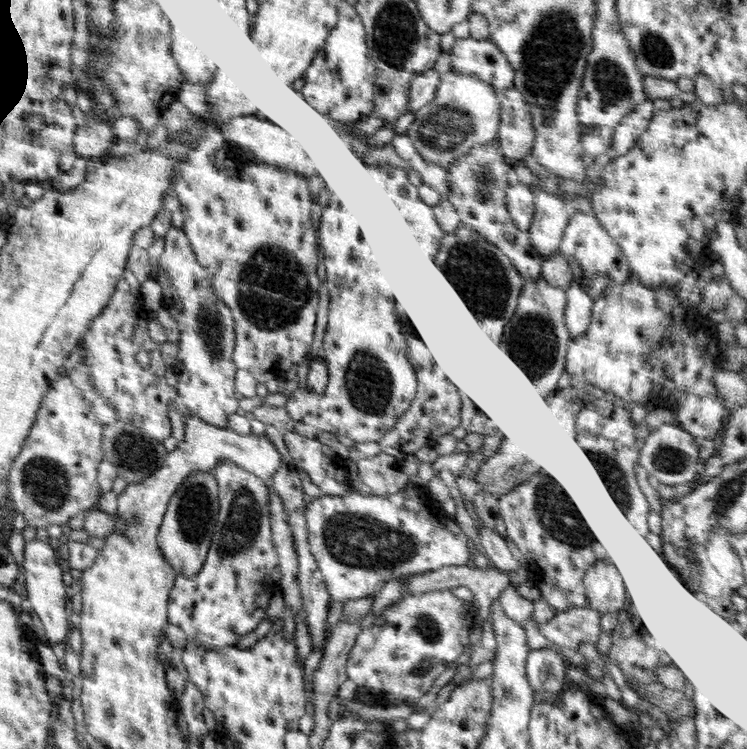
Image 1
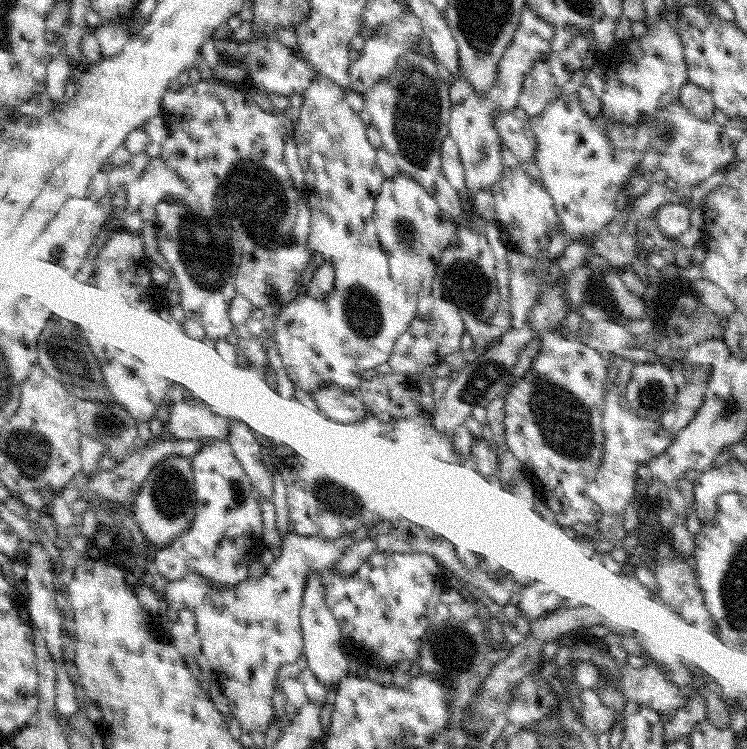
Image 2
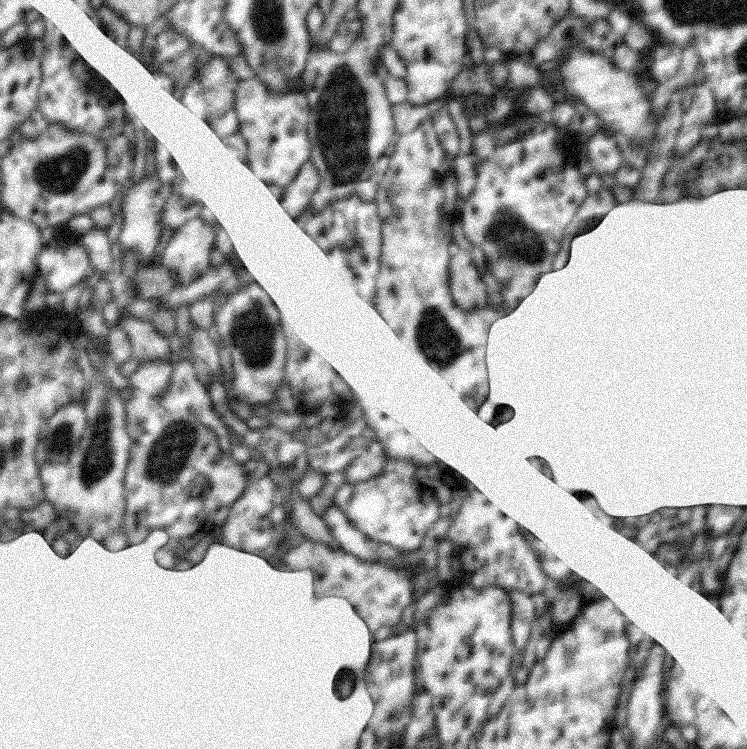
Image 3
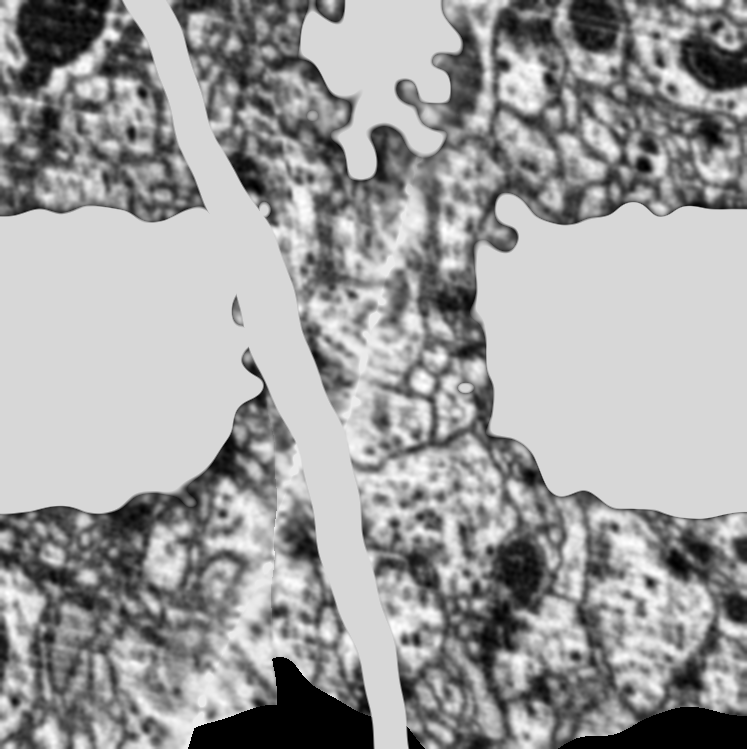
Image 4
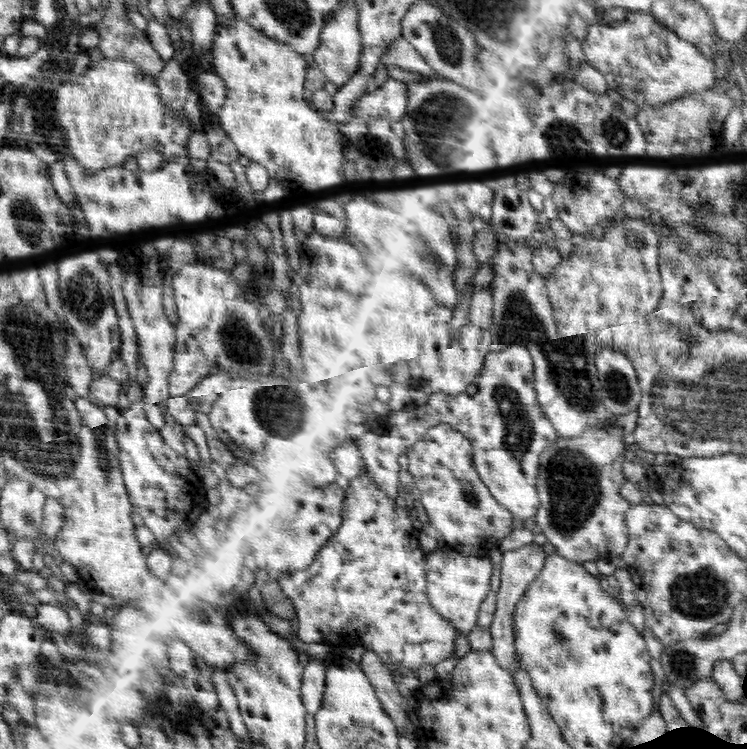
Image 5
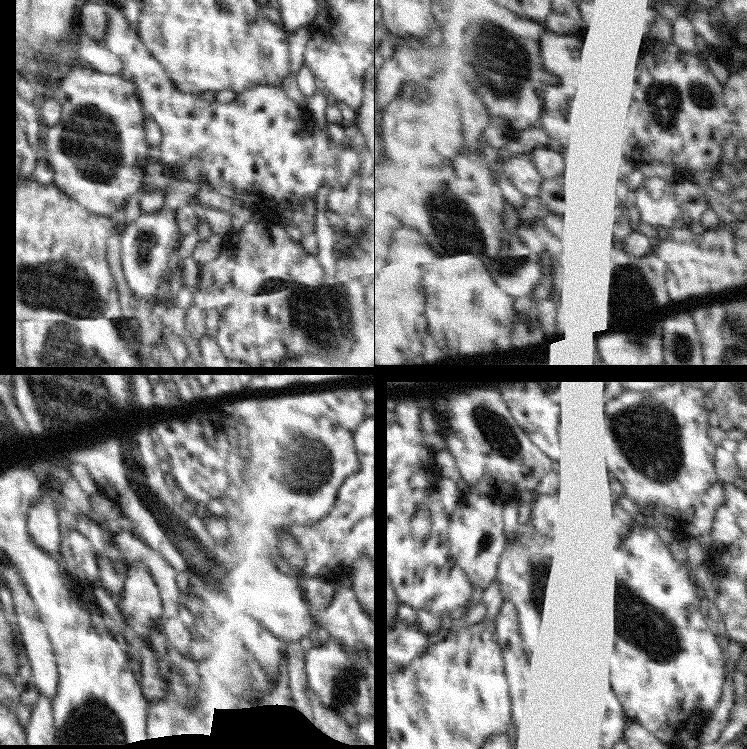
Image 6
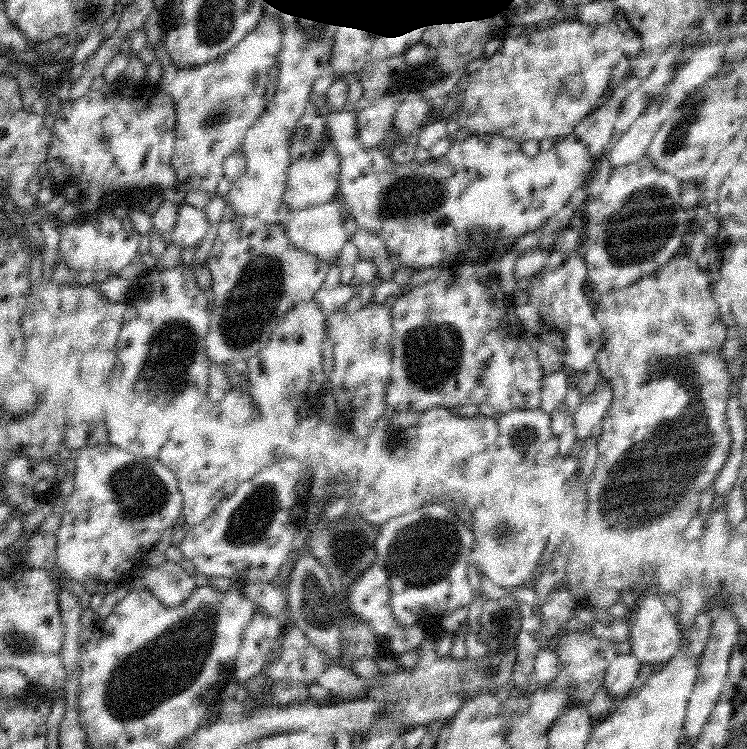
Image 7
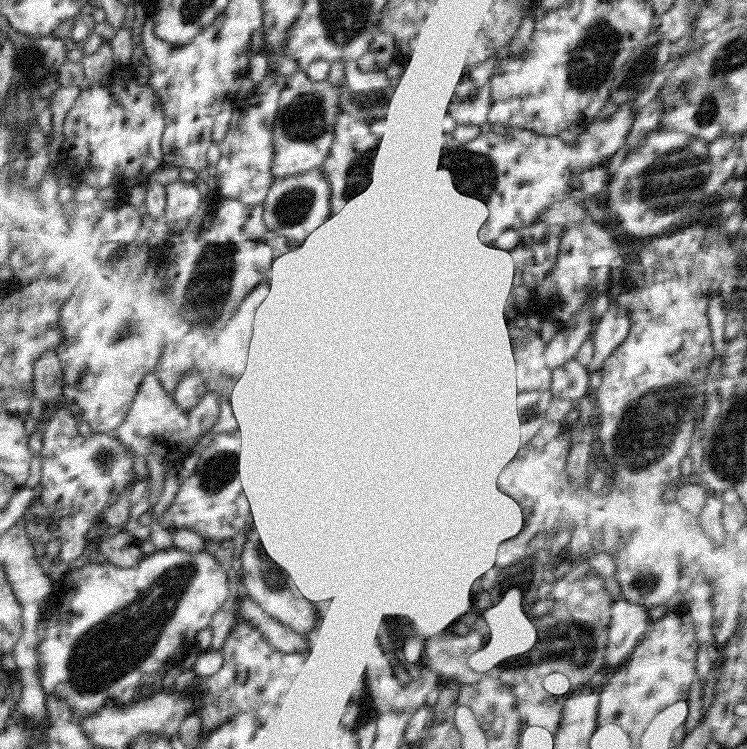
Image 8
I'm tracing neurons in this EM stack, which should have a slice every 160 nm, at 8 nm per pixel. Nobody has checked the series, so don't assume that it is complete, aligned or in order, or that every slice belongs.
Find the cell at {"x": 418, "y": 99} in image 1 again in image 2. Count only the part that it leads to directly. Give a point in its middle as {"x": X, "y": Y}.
{"x": 381, "y": 8}

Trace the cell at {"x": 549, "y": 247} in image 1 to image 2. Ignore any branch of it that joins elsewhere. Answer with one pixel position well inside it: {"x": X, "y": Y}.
{"x": 472, "y": 127}

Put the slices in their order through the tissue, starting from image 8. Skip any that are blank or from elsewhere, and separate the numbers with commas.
8, 7, 6, 5, 4, 3, 2, 1

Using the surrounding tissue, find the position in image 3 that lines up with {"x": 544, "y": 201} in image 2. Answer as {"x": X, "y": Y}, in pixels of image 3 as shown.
{"x": 177, "y": 249}

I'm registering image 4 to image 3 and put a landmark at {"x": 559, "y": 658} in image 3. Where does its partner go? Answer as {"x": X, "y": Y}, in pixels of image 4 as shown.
{"x": 167, "y": 648}

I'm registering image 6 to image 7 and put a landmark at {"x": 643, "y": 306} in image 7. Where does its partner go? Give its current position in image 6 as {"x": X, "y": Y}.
{"x": 82, "y": 223}

